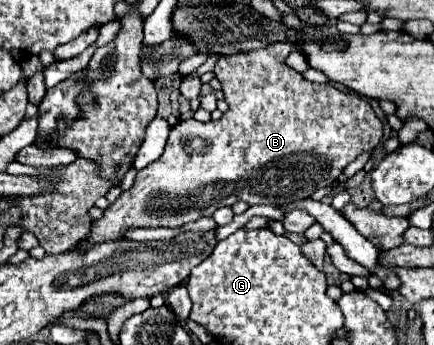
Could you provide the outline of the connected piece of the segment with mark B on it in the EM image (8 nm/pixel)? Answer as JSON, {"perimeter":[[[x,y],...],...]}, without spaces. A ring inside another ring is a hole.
{"perimeter":[[[274,41],[272,45],[266,45],[264,49],[256,49],[254,53],[234,53],[234,55],[224,55],[220,57],[220,61],[216,63],[216,69],[214,69],[214,75],[216,79],[220,81],[222,85],[222,91],[224,91],[224,99],[228,103],[228,111],[218,119],[218,121],[208,121],[208,123],[200,123],[196,119],[188,119],[188,121],[180,121],[174,129],[170,129],[170,137],[166,141],[166,147],[164,147],[164,153],[158,161],[154,161],[152,165],[144,167],[138,171],[136,175],[136,181],[132,185],[132,189],[128,191],[122,191],[122,195],[104,211],[104,215],[100,219],[96,219],[92,223],[92,233],[88,233],[88,237],[84,241],[80,241],[74,249],[80,249],[84,253],[84,249],[88,249],[88,245],[96,245],[96,243],[104,243],[104,241],[120,241],[124,239],[124,233],[130,231],[130,229],[138,229],[138,227],[180,227],[188,221],[196,221],[200,217],[210,217],[216,209],[220,207],[226,207],[226,205],[234,205],[236,201],[246,201],[248,205],[284,205],[284,203],[290,203],[294,199],[300,199],[300,197],[310,197],[314,191],[322,189],[322,187],[330,187],[336,183],[336,179],[340,177],[342,169],[352,163],[358,155],[362,153],[368,153],[372,151],[380,137],[382,137],[382,123],[380,119],[376,117],[374,109],[370,107],[370,103],[358,95],[352,95],[352,93],[344,93],[340,89],[336,89],[334,85],[330,83],[312,83],[312,81],[306,81],[302,73],[294,71],[292,67],[288,67],[284,63],[284,59],[296,51],[296,43],[292,41]],[[192,195],[200,195],[202,199],[202,205],[192,205],[190,203],[190,197]]]}

